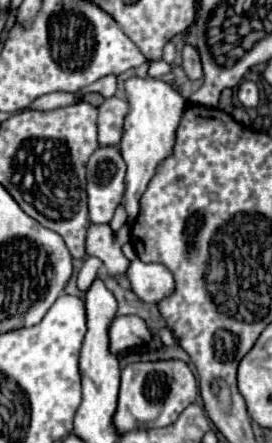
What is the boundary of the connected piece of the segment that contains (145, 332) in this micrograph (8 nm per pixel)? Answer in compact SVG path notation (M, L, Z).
M138 315L116 317L110 325L110 349L112 353L144 345L152 339L152 331L148 323Z

